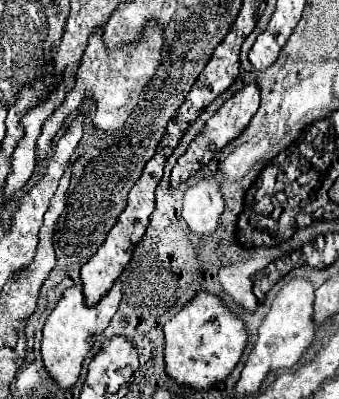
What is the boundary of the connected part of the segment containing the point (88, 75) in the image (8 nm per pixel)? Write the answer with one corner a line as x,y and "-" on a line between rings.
148,29
148,33
144,33
144,37
136,45
122,45
120,49
108,49
100,41
100,33
102,31
96,31
88,41
86,53
82,57
82,63
76,75
74,89
68,93
64,105
60,105
42,127
42,135
38,137
38,145
36,145
38,161
44,159
44,151
50,151
50,141
54,139
54,135
58,135
66,119
74,111
78,111
86,101
90,101
96,107
96,113
92,119
94,127
98,127
104,133
116,133
120,127
124,127
128,115
138,103
140,91
146,89
148,81
156,73
156,67
160,65
160,49
162,49
160,29

